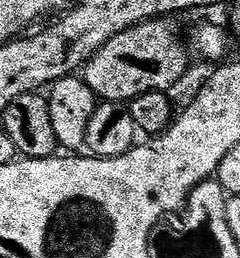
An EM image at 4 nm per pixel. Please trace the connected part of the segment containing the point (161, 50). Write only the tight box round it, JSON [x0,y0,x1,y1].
[81,18,188,105]

